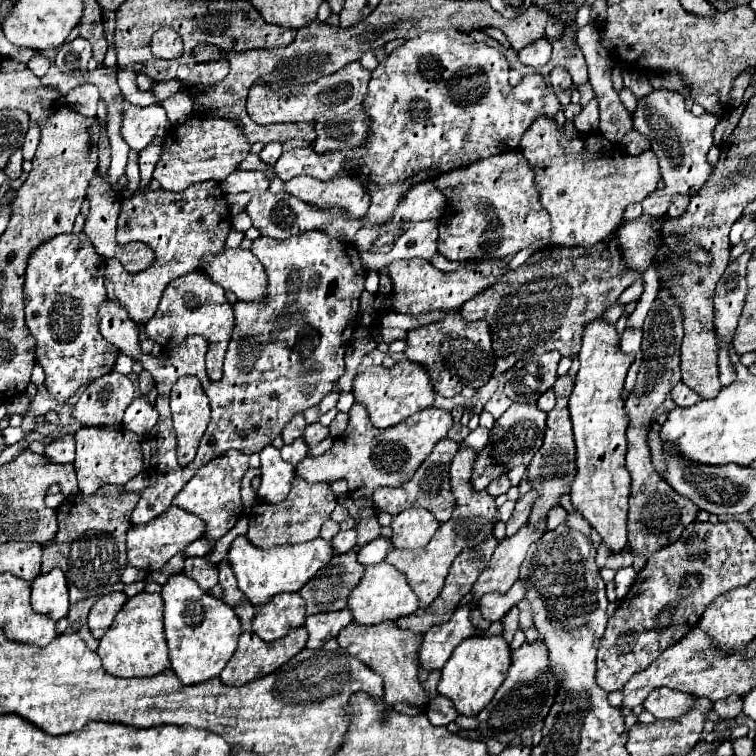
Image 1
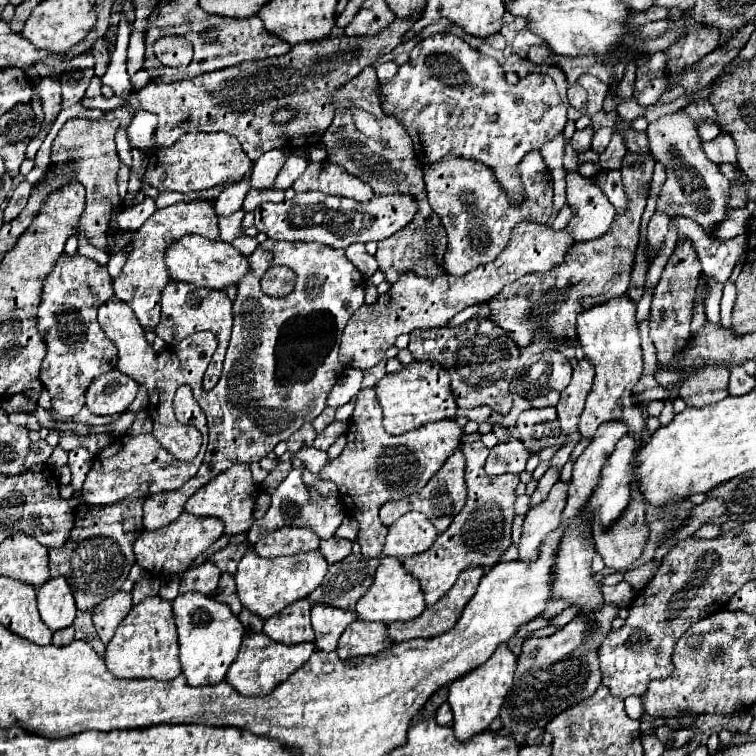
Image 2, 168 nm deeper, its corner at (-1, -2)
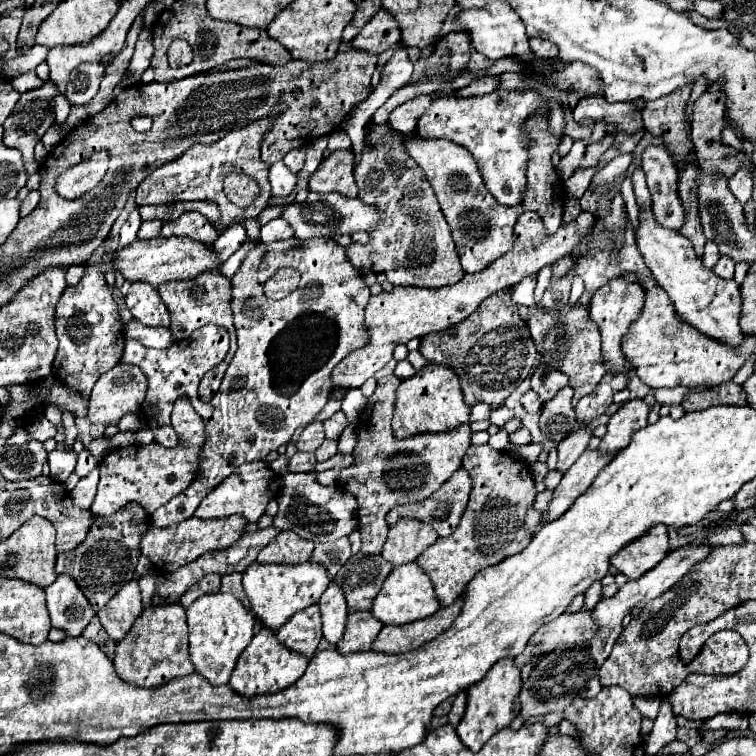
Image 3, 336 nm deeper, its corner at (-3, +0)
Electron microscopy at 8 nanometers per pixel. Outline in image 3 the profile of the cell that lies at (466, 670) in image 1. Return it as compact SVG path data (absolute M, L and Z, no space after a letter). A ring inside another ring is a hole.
M504 658L504 662L496 662L496 666L492 666L492 674L488 674L488 678L484 678L484 682L476 682L476 686L472 686L472 690L466 690L466 694L468 694L466 712L456 728L460 740L464 742L466 748L480 750L490 740L492 734L506 728L512 722L512 718L518 716L520 688L522 688L520 668L514 664L512 658Z

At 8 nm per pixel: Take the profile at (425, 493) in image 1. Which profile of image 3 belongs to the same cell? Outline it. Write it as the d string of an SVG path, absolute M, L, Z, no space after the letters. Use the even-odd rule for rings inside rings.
M460 468L456 470L456 474L452 474L452 478L448 478L448 482L444 482L444 486L432 498L392 508L388 512L386 522L388 526L392 526L400 518L418 518L434 526L438 536L450 536L466 510L470 490L472 480L466 474L466 470Z

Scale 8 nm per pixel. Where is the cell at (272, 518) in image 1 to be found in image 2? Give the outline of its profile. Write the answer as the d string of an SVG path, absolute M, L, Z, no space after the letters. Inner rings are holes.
M280 528L254 544L254 552L262 558L294 556L300 552L318 550L320 538L306 528Z

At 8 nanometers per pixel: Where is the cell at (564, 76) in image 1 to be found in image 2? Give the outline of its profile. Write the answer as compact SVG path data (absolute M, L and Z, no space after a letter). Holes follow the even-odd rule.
M574 84L574 86L568 88L568 102L570 102L572 108L582 110L586 106L586 102L588 102L588 92L580 84Z

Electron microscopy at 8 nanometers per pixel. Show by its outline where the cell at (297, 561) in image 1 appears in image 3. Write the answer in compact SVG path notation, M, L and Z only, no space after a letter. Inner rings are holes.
M252 562L252 566L248 566L248 570L244 570L244 592L250 600L252 612L256 614L256 618L272 628L278 630L292 614L304 610L310 604L316 604L318 598L322 596L322 592L326 590L326 586L330 584L328 572L324 570L324 566L316 564L316 562L304 562L304 564L258 564Z

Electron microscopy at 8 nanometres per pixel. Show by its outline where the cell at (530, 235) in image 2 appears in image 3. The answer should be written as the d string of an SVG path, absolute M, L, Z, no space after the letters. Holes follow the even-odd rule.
M524 212L516 226L514 226L514 244L508 254L502 254L496 258L490 266L486 266L482 272L466 274L460 282L444 288L414 288L414 286L394 286L390 292L380 292L378 296L370 296L370 302L366 306L364 322L368 328L368 344L360 350L354 350L348 354L332 372L332 380L336 386L342 388L360 388L370 376L374 376L380 368L384 368L392 360L392 352L398 344L406 344L412 338L426 336L430 332L446 330L462 320L466 320L478 304L488 298L494 292L506 290L526 276L538 274L540 268L552 266L562 256L572 254L572 250L582 242L584 234L592 228L594 214L580 212L576 220L570 224L560 226L554 234L548 234L542 218L536 212Z

